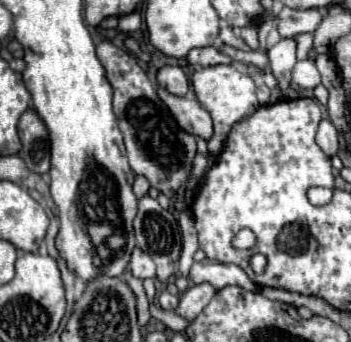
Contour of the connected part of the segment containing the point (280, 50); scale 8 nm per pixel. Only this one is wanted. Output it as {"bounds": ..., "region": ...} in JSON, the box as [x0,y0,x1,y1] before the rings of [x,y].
{"bounds":[268,39,302,99],"region":[[[280,39],[268,51],[268,57],[270,57],[272,73],[278,79],[284,97],[286,99],[298,99],[298,97],[302,97],[300,91],[290,89],[290,73],[292,73],[292,67],[296,65],[296,39]]]}

